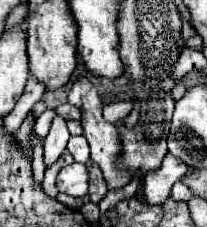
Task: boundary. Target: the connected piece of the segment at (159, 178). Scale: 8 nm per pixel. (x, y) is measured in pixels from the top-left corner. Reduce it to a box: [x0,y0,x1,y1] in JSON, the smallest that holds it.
[141,153,189,205]

